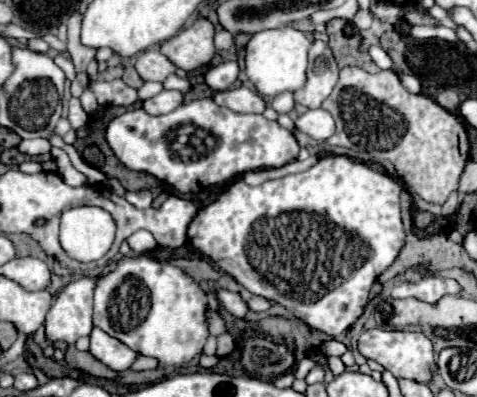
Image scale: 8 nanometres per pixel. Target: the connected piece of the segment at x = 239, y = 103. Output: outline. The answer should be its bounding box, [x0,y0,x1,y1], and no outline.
[213,88,265,114]

